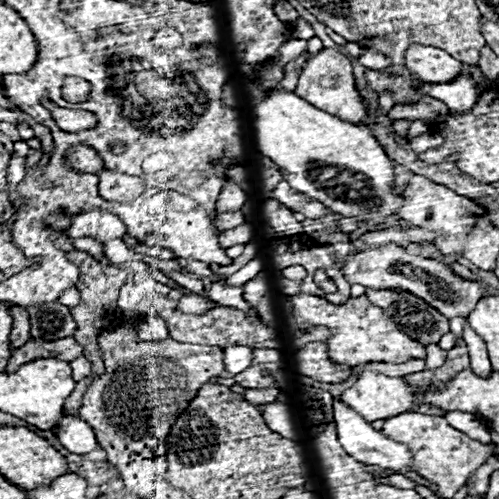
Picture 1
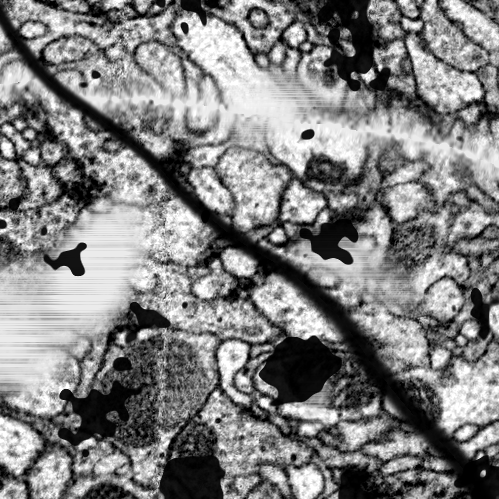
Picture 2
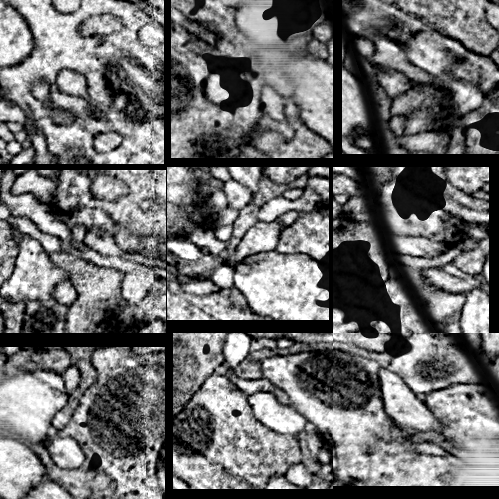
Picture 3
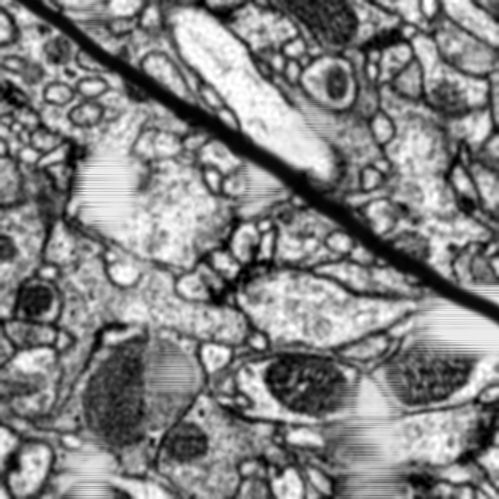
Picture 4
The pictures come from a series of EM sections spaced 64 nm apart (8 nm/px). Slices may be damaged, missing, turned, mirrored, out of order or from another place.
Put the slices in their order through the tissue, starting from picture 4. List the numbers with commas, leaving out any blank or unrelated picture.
4, 2, 3, 1

